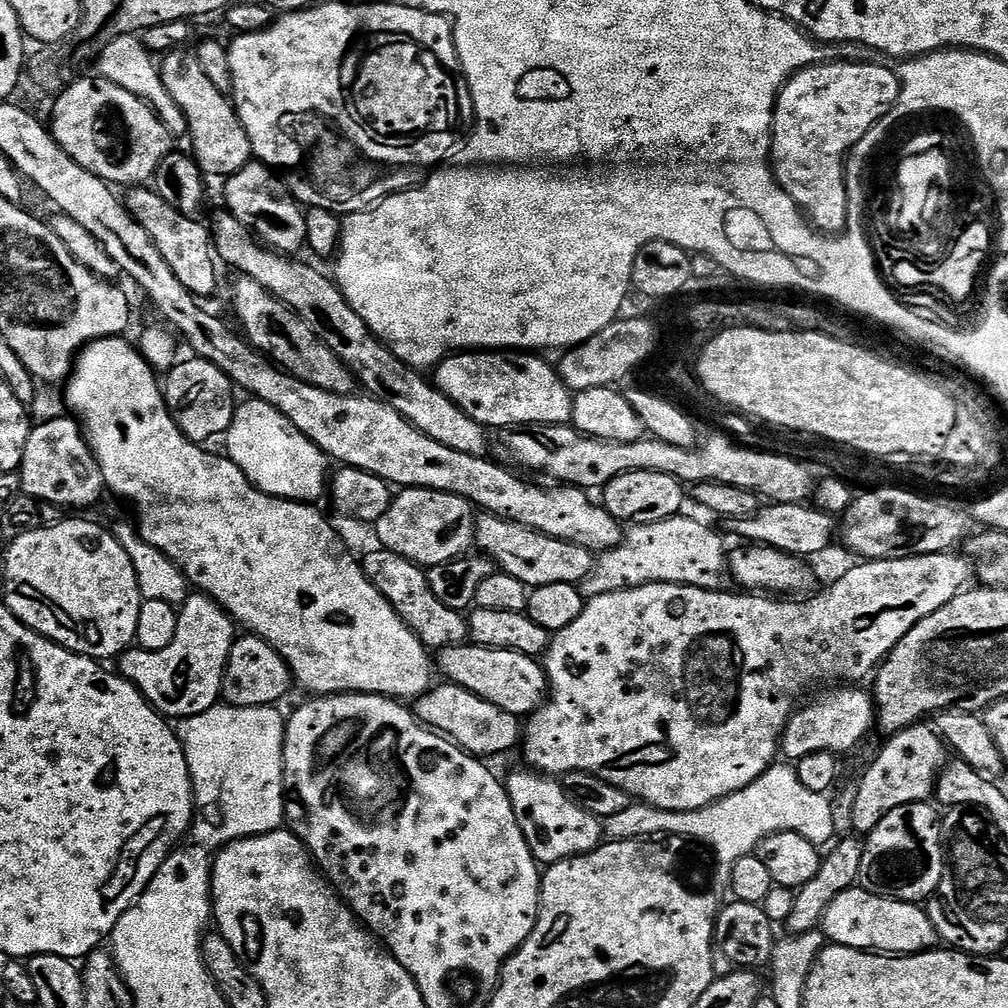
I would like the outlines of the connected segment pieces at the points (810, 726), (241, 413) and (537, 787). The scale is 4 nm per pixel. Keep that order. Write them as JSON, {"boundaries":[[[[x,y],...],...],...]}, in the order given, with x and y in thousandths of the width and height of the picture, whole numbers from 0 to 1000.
{"boundaries":[[[[829,681],[802,700],[793,701],[775,726],[775,747],[789,756],[808,746],[834,748],[847,743],[866,722],[869,712],[864,689],[849,681]]],[[[253,395],[235,400],[234,410],[224,430],[224,451],[233,458],[236,466],[244,470],[250,483],[266,492],[281,496],[296,496],[300,500],[313,501],[317,491],[322,491],[327,467],[321,459],[321,447],[308,438],[272,403]]],[[[531,764],[523,765],[502,774],[502,781],[510,812],[514,812],[514,819],[526,839],[528,850],[543,859],[594,841],[597,836],[596,811],[585,808],[570,798],[560,785],[560,779],[555,773]]]]}

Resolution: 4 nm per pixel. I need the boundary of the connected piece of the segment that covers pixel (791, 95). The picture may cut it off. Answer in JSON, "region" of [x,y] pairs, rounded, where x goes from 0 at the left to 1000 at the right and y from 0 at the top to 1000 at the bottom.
{"region":[[[852,59],[826,60],[787,71],[774,88],[764,115],[764,155],[766,151],[769,182],[818,232],[832,231],[842,221],[839,160],[845,146],[889,104],[893,95],[893,76],[886,68],[884,71],[877,63],[853,63]]]}

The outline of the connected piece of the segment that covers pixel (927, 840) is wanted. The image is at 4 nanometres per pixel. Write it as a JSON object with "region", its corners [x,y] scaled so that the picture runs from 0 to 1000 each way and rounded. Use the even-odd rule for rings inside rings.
{"region":[[[914,796],[891,800],[883,804],[883,808],[879,808],[865,825],[860,826],[855,843],[852,880],[858,881],[863,887],[882,889],[904,897],[913,897],[929,888],[929,880],[933,878],[937,866],[937,839],[934,811],[931,806],[929,810],[923,799],[924,797]]]}

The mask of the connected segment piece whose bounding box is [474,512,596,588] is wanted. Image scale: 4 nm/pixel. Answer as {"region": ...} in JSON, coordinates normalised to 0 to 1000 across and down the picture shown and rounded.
{"region":[[[481,508],[472,512],[470,542],[497,566],[514,573],[524,583],[550,578],[568,578],[572,573],[584,572],[588,568],[591,559],[588,547],[576,540],[540,532],[520,520],[500,516],[488,509]]]}

